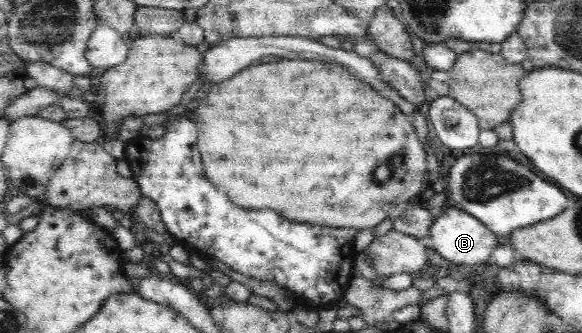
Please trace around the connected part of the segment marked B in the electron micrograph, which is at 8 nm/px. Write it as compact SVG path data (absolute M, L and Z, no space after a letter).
M456 207L447 208L440 216L435 217L427 240L440 256L456 265L460 264L487 264L492 260L490 253L500 245L494 231L490 230L484 222L472 216L469 212Z

